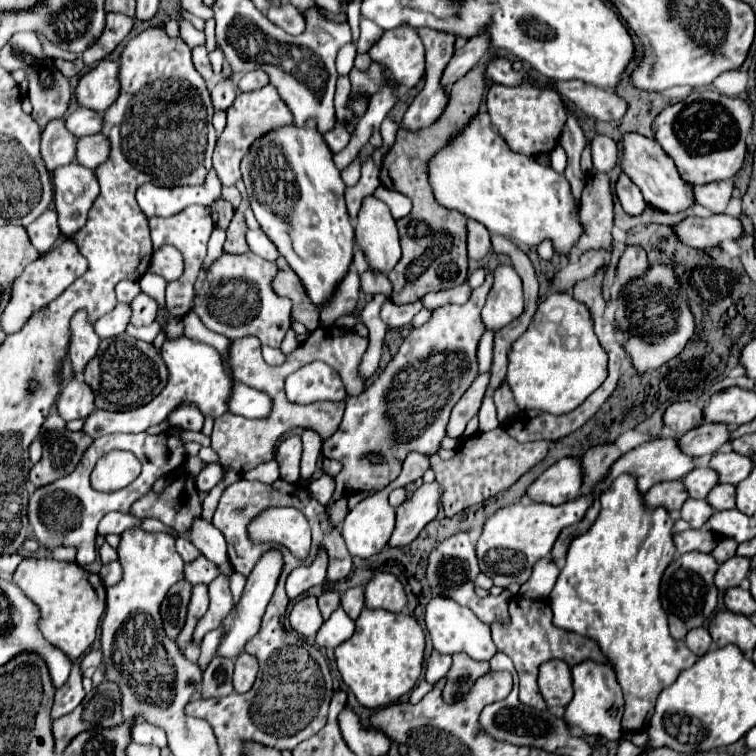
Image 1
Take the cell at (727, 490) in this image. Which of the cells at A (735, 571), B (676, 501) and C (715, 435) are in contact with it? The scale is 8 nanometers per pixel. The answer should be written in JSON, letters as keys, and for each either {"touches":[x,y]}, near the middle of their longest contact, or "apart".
{"A":"apart","B":"apart","C":"apart"}

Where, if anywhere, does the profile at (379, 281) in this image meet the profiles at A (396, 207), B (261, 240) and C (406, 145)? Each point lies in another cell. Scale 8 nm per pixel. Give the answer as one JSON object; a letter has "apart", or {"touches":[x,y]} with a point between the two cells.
{"A":"apart","B":"apart","C":{"touches":[391,286]}}

